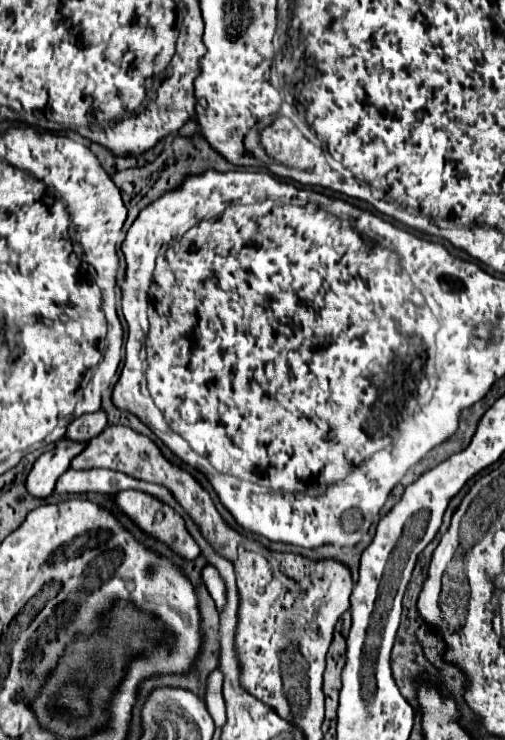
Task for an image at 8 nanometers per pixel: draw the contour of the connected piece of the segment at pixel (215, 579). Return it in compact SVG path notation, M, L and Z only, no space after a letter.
M205 566L205 568L201 570L201 580L205 582L205 586L207 586L211 598L215 600L215 604L217 604L217 606L223 606L223 604L225 604L225 584L223 584L223 580L219 578L217 570L215 570L213 566Z

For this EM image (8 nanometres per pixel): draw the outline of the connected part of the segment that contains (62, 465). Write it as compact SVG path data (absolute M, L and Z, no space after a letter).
M59 440L55 450L41 454L25 480L27 492L35 498L51 496L57 478L69 468L71 458L77 456L83 448L85 444L73 444L71 440Z

